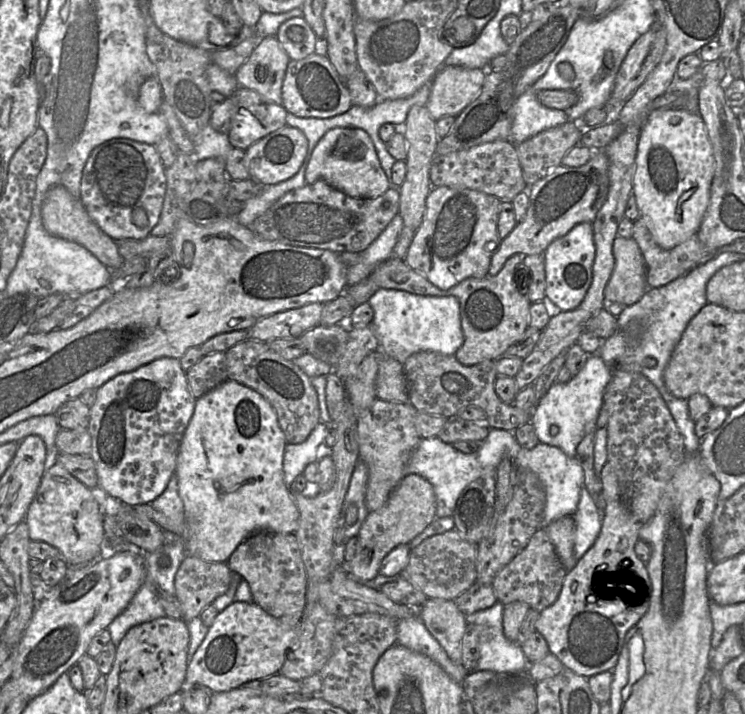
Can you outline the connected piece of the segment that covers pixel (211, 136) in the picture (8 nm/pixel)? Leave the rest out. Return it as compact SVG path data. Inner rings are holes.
M209 124L193 138L194 156L201 161L208 158L226 159L234 148L228 139L228 133L221 133Z

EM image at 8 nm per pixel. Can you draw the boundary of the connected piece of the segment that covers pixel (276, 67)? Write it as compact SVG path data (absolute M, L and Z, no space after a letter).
M276 36L261 39L235 76L239 86L282 105L282 85L290 58Z

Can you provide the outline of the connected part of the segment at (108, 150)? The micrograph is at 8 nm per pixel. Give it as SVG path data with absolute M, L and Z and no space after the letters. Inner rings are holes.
M115 138L97 146L89 155L82 173L79 199L92 221L113 240L141 241L150 236L152 229L160 220L166 189L166 168L155 145L131 139ZM137 208L142 208L147 213L148 225L145 228L138 228L132 222L132 213Z

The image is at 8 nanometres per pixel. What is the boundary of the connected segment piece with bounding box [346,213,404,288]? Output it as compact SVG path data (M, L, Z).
M398 213L368 248L359 253L359 262L347 268L347 288L367 278L380 263L391 258L403 226L403 219Z

